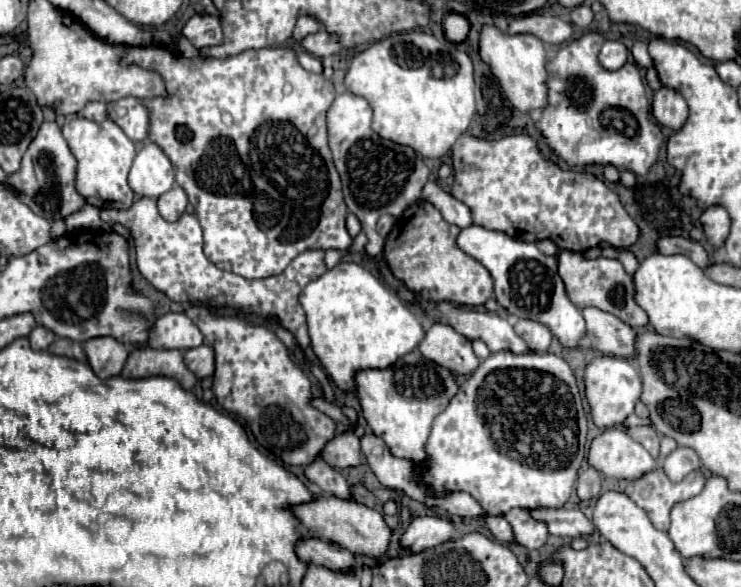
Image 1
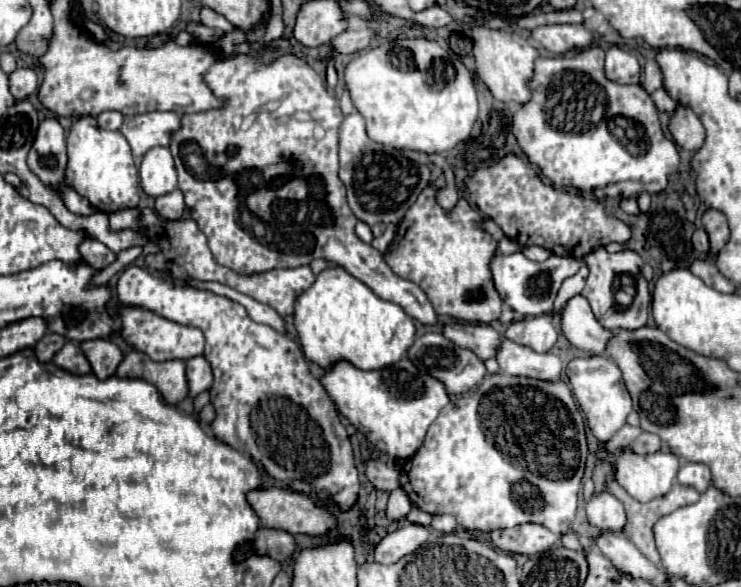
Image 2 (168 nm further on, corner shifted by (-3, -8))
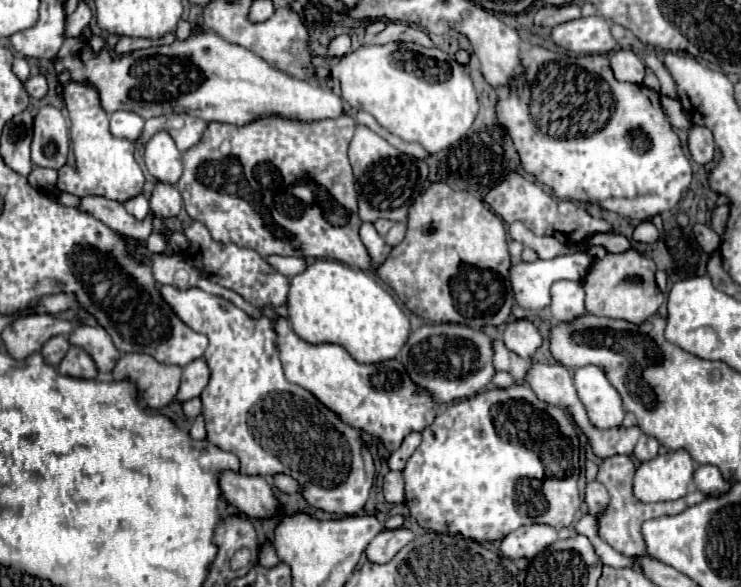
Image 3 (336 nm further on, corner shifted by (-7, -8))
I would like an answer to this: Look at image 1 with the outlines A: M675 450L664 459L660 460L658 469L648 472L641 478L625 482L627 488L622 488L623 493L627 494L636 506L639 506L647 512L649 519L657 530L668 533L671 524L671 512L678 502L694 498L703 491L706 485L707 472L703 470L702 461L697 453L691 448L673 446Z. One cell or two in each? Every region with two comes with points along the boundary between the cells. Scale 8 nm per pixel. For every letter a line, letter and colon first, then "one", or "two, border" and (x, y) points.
A: two, border (661, 467), (662, 471), (672, 481), (679, 481), (689, 472), (699, 468), (702, 469)

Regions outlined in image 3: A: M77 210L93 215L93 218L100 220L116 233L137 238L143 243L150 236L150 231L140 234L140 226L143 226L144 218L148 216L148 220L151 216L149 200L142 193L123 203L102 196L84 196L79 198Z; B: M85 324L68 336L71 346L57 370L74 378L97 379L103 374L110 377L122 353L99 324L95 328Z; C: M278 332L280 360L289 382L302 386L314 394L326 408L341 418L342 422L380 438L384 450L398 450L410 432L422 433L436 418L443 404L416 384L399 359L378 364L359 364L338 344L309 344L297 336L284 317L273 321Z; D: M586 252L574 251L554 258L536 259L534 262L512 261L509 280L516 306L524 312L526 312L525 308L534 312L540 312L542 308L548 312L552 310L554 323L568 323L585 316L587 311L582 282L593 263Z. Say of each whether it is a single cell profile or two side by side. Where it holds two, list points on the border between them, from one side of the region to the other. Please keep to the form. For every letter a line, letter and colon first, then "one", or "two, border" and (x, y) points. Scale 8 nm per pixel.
A: two, border (123, 203), (123, 207), (132, 216), (143, 222)
B: two, border (71, 345), (81, 347), (92, 358), (100, 374)
C: one
D: two, border (581, 282), (569, 279), (556, 281), (550, 287), (548, 309)

